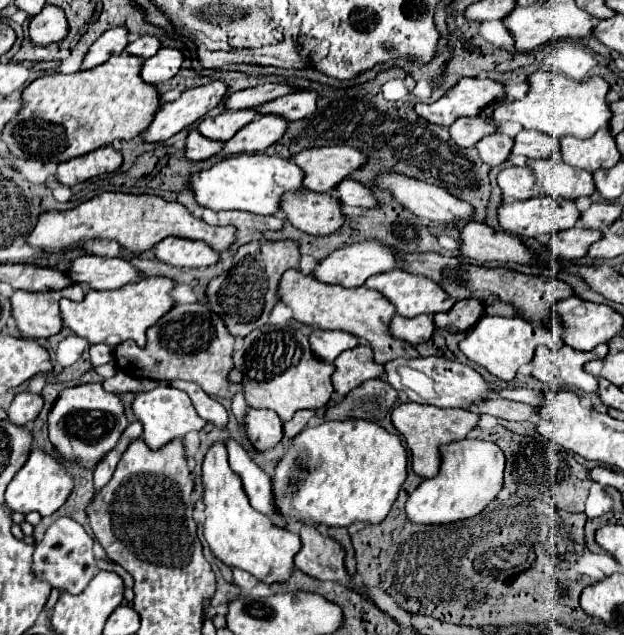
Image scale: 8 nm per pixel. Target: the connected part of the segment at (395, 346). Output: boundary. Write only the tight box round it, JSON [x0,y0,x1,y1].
[280,271,412,363]

